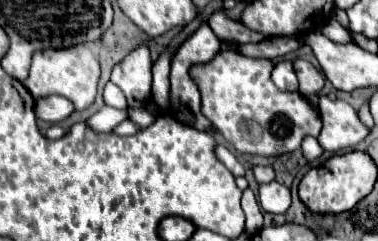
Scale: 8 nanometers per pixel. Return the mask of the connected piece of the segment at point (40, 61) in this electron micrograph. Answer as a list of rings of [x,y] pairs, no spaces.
[[[86,44],[76,46],[76,48],[60,48],[52,52],[36,52],[32,56],[32,66],[30,66],[30,76],[24,82],[24,86],[30,90],[32,96],[64,96],[74,102],[76,112],[88,108],[94,102],[96,96],[96,84],[100,76],[100,64],[94,54],[94,50]]]

